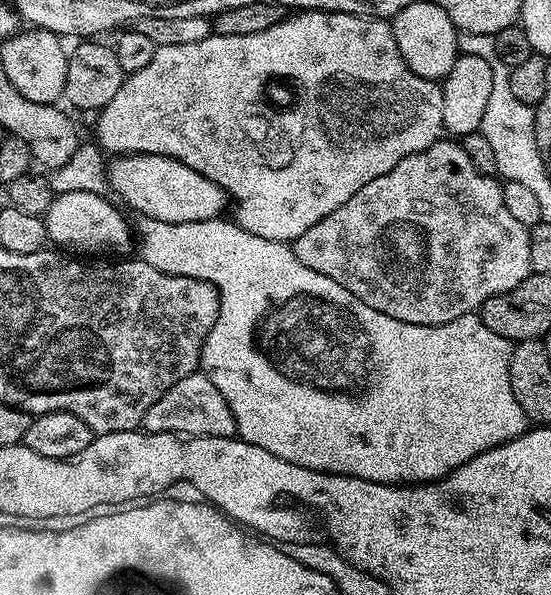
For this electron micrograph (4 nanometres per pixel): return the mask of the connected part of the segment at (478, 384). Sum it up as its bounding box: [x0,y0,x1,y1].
[137,217,528,485]

